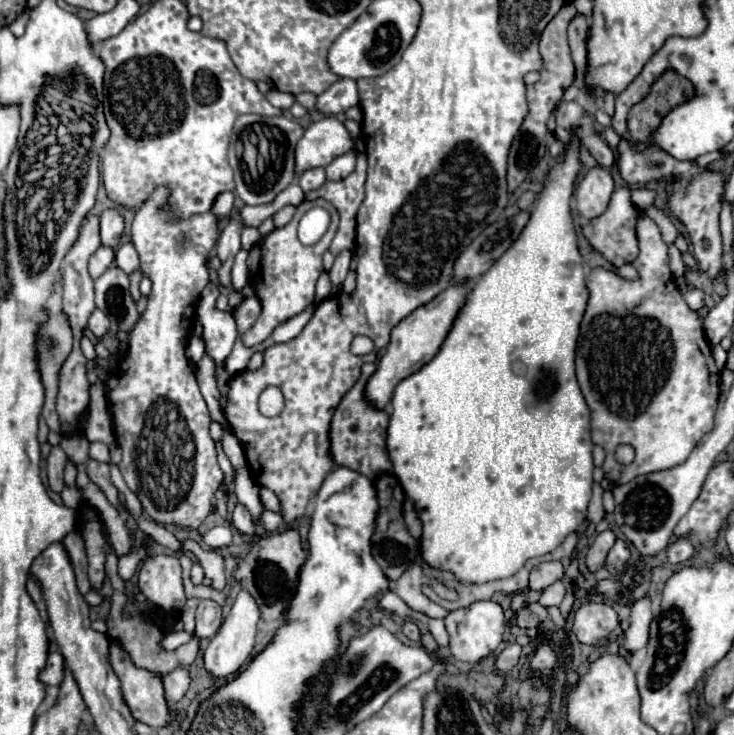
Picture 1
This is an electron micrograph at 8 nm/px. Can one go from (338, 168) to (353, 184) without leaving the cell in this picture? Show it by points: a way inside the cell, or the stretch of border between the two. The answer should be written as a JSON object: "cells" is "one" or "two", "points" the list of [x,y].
{"cells":"two","points":[[327,181],[343,180],[344,178],[346,178],[346,176],[349,176],[355,170],[355,165],[357,164],[358,150]]}

